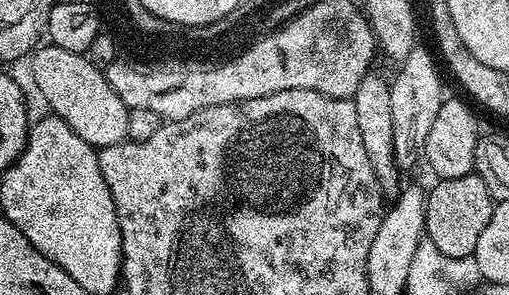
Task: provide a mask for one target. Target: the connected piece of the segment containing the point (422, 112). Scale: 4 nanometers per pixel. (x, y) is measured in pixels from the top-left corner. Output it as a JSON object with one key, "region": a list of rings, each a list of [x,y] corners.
{"region":[[[424,44],[414,46],[412,52],[399,64],[397,75],[388,83],[392,105],[392,131],[394,133],[394,159],[401,172],[407,172],[416,162],[422,161],[427,144],[427,132],[447,91],[441,87],[441,74],[437,71],[438,59],[434,51]]]}

